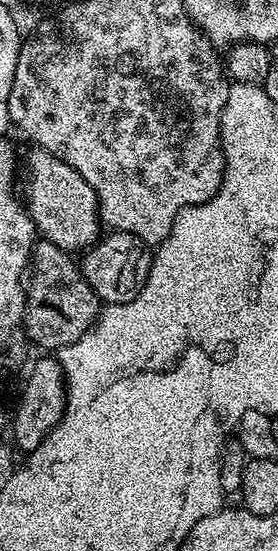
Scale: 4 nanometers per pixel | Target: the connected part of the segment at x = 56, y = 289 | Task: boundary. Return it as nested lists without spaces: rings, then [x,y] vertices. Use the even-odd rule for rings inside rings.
[[[49,241],[36,243],[25,280],[27,308],[23,312],[25,335],[39,350],[68,348],[90,328],[94,328],[101,315],[101,301],[93,286],[83,277],[82,267],[73,261],[72,253],[58,248]]]

